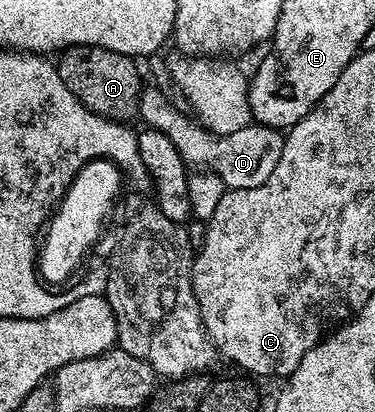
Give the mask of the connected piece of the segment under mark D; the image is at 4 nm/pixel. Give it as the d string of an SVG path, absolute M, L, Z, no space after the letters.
M156 87L148 88L144 88L139 95L138 120L143 120L142 124L146 128L161 131L161 135L165 135L169 143L177 147L184 165L217 174L227 189L261 187L261 183L269 179L273 167L277 167L277 159L281 159L284 134L280 130L268 125L252 123L241 127L241 131L216 136L186 112L183 114L170 101L171 97L166 92Z

